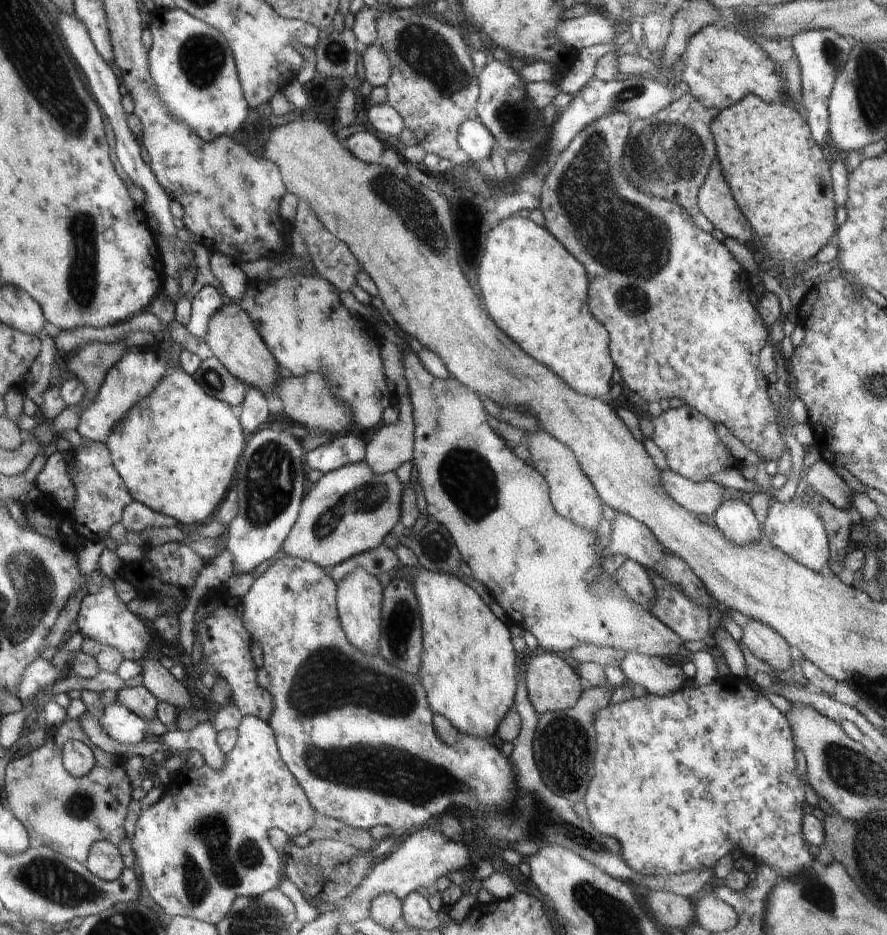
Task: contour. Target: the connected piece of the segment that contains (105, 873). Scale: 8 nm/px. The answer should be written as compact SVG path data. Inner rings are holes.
M98 841L91 846L85 865L92 874L105 881L116 880L125 867L118 847L108 841Z

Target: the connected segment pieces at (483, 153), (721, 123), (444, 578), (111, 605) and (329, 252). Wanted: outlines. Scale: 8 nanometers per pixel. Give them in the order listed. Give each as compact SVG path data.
M466 119L461 124L458 134L459 148L462 148L478 166L480 161L489 159L495 142L492 135L480 120Z
M755 94L746 95L712 122L712 136L720 146L716 160L724 166L724 178L736 194L736 202L744 206L752 230L774 263L797 265L814 258L834 234L834 180L830 180L830 166L814 144L806 120L790 104L766 104L762 100Z
M418 566L416 569L416 579L414 580L413 591L417 596L418 602L420 602L420 610L422 610L422 630L424 630L424 654L421 656L421 670L420 678L422 684L427 691L427 701L429 702L431 709L436 714L444 715L452 724L456 724L456 730L460 730L462 734L470 736L472 738L486 740L496 740L496 732L501 720L505 717L508 709L514 705L514 694L516 694L516 654L514 654L514 646L512 646L512 640L510 640L510 634L506 630L506 626L490 612L490 608L482 602L482 598L478 598L478 594L464 582L460 582L460 578L456 578L454 575L438 574L430 572L423 567Z
M100 570L92 571L90 574L91 580L98 586L98 592L96 592L96 594L88 593L87 597L82 599L79 615L75 622L75 630L80 632L83 638L86 637L97 640L102 646L108 645L109 647L117 648L123 654L124 659L138 662L143 661L148 652L153 648L152 637L148 633L148 629L144 626L142 621L140 621L139 617L130 612L126 605L118 600L113 584L109 584L108 579Z
M299 200L294 217L294 226L306 241L312 266L318 271L320 277L330 281L340 292L352 294L352 288L358 285L358 274L361 268L355 254L343 240L336 238L324 226L324 223L315 215L315 210L305 200Z

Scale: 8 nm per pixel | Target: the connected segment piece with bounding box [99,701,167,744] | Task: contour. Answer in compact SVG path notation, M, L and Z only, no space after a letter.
M118 701L104 707L99 724L110 738L122 744L138 744L148 733L156 732L161 735L167 731L167 727L158 718L148 723L142 716Z

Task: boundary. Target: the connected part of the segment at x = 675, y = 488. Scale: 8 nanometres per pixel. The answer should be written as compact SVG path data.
M670 469L661 470L661 478L669 497L699 518L711 517L723 500L748 497L739 488L736 491L729 490L712 481L695 483Z

